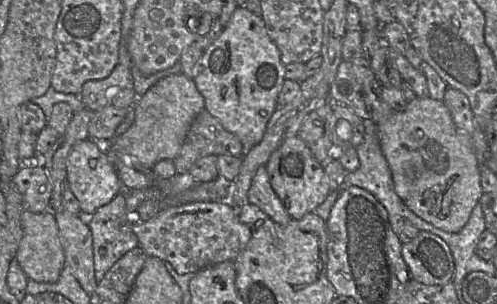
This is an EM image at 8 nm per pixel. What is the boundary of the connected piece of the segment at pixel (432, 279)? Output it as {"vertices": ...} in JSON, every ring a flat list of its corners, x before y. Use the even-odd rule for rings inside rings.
{"vertices":[[420,230,413,240,402,244,401,252,412,279,425,285,452,282,455,271,453,256,439,236]]}

